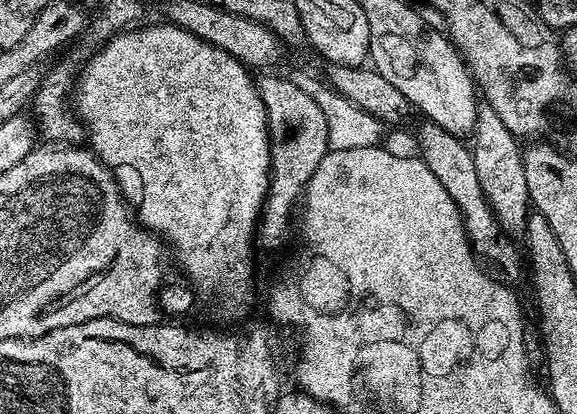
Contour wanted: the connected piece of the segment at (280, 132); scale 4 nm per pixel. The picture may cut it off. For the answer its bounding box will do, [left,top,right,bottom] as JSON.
[257,75,329,249]

